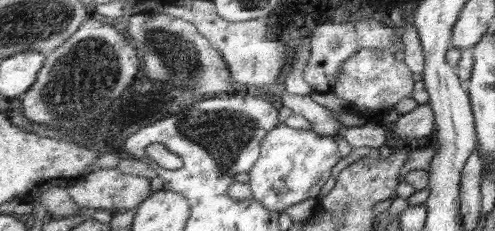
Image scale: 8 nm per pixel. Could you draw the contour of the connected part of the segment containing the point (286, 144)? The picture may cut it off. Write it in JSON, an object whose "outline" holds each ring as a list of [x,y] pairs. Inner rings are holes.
{"outline":[[[285,123],[273,129],[264,141],[260,159],[248,173],[253,198],[272,212],[283,213],[289,205],[297,205],[309,197],[319,197],[323,185],[331,179],[333,167],[341,161],[337,141],[315,131],[294,129]]]}

